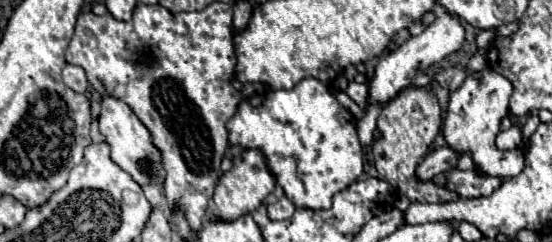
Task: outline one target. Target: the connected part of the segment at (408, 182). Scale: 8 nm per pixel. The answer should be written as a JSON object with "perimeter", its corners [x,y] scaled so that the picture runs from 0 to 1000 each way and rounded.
{"perimeter":[[[736,364],[728,372],[685,479],[685,545],[688,570],[674,595],[678,686],[710,777],[725,802],[739,810],[746,835],[812,835],[830,818],[822,793],[804,769],[790,769],[783,752],[750,752],[750,686],[764,669],[779,595],[786,587],[801,504],[801,455],[793,405],[775,364]]]}

